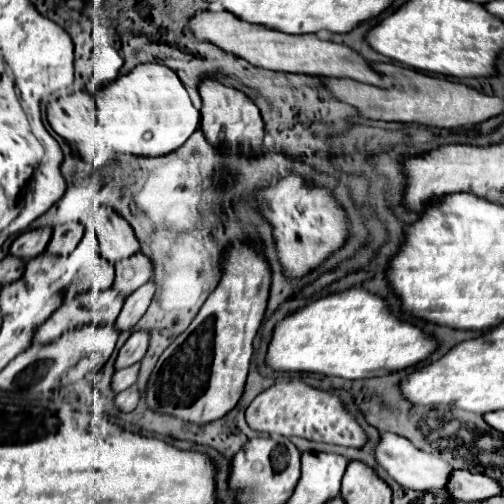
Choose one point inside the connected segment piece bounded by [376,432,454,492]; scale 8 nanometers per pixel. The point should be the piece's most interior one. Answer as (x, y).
(412, 468)

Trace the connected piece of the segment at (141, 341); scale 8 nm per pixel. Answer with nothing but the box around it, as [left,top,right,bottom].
[116,330,150,368]

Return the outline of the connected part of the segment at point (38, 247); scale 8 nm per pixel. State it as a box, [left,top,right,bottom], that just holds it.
[10,228,52,260]

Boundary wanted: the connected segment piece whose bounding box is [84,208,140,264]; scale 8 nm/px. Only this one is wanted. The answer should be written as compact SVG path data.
M98 208L92 216L84 222L90 226L98 240L102 256L116 264L122 258L130 258L132 254L140 252L140 242L136 240L136 234L132 232L132 226L112 208Z

